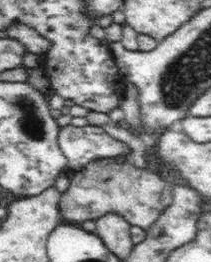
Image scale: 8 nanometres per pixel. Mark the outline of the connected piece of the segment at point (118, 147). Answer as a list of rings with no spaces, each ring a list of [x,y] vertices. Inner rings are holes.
[[[69,124],[60,127],[58,144],[68,159],[69,174],[101,157],[115,157],[129,151],[125,143],[113,139],[101,126],[91,124],[82,127]]]

